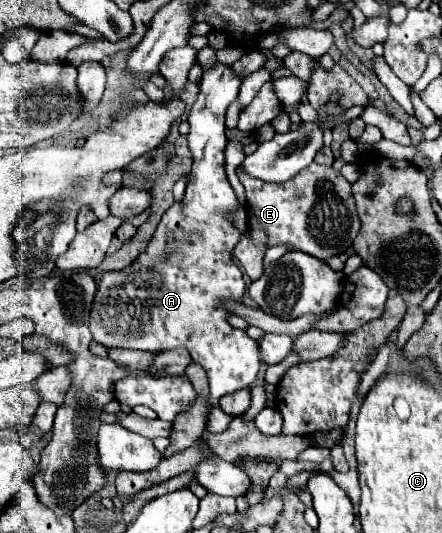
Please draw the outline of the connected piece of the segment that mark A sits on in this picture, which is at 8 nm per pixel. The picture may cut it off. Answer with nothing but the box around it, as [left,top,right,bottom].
[89,63,259,403]

